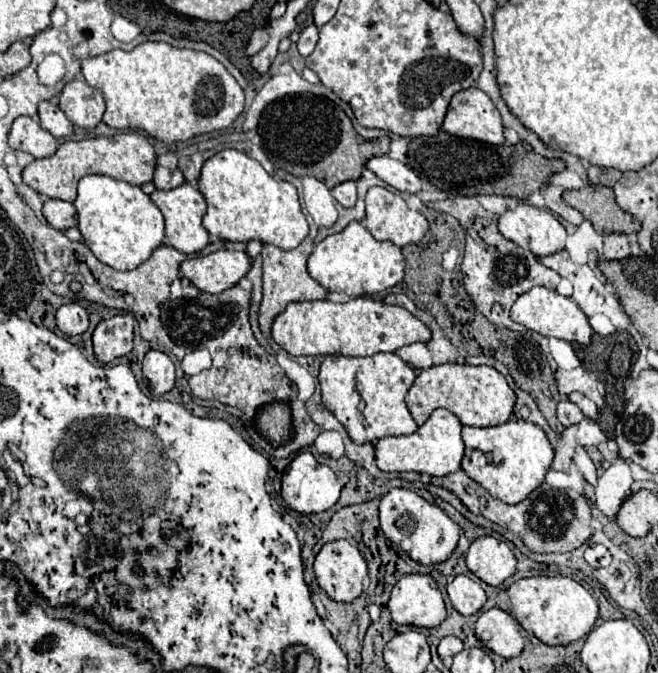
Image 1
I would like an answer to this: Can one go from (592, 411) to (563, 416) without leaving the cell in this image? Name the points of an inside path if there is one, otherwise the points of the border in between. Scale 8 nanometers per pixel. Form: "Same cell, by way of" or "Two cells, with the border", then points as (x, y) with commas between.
Two cells, with the border (567, 399), (570, 400), (570, 402), (576, 404), (576, 406), (578, 406), (578, 408), (582, 410), (584, 416), (586, 417), (586, 420)

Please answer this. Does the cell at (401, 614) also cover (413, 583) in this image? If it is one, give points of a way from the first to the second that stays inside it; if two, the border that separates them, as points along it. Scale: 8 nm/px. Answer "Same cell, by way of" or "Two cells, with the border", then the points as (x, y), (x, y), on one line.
Same cell, by way of (407, 612)

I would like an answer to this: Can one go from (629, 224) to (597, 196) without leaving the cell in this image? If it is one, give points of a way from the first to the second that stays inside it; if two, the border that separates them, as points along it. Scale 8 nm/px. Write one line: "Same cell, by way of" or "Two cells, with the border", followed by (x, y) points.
Same cell, by way of (608, 216)

